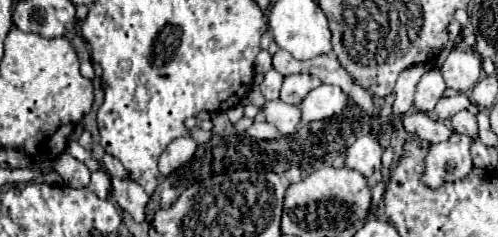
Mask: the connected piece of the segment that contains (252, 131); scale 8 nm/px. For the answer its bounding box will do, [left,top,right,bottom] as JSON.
[246,120,280,140]

